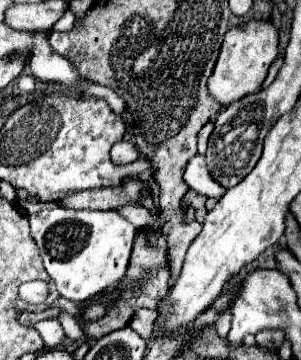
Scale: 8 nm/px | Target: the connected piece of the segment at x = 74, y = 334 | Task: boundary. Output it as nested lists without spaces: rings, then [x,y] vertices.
[[[61,312],[58,316],[58,320],[63,326],[63,330],[65,334],[67,334],[67,338],[71,338],[71,340],[75,340],[77,344],[83,344],[83,342],[87,342],[87,344],[91,344],[93,340],[83,332],[83,328],[81,328],[79,322],[73,316],[66,312]]]

